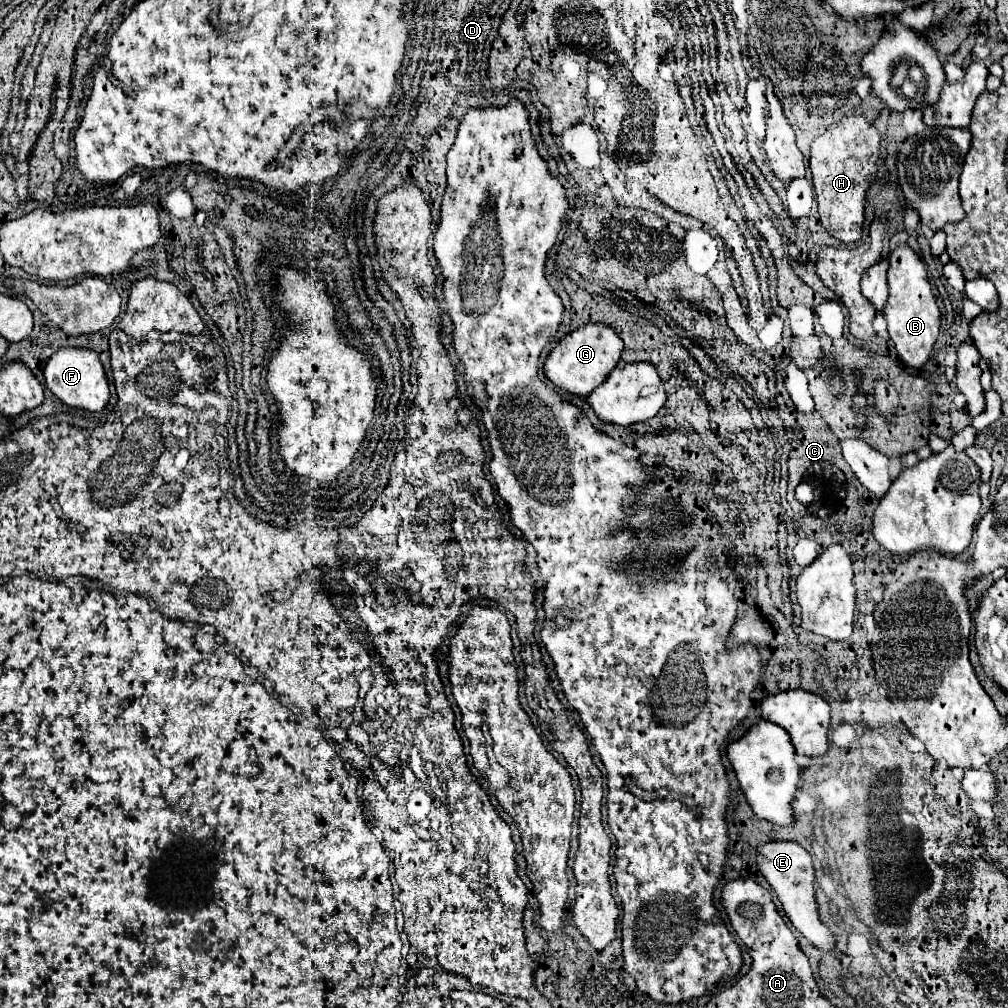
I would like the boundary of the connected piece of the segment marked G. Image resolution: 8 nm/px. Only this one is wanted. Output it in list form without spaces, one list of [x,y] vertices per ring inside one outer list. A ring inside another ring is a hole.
[[[586,324],[560,338],[558,346],[548,354],[544,362],[544,374],[554,386],[562,388],[564,392],[586,398],[616,368],[616,364],[620,362],[622,348],[624,344],[612,328],[604,324]]]

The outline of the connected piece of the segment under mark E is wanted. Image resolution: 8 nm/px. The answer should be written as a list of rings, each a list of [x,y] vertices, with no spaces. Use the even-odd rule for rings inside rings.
[[[786,840],[766,842],[766,844],[758,846],[756,868],[766,878],[766,882],[772,886],[772,890],[776,892],[792,926],[804,938],[808,938],[816,948],[820,948],[824,952],[834,952],[834,936],[830,934],[828,926],[824,926],[822,920],[818,918],[818,906],[814,902],[816,886],[814,886],[814,868],[812,868],[810,854],[798,842],[786,842]]]

